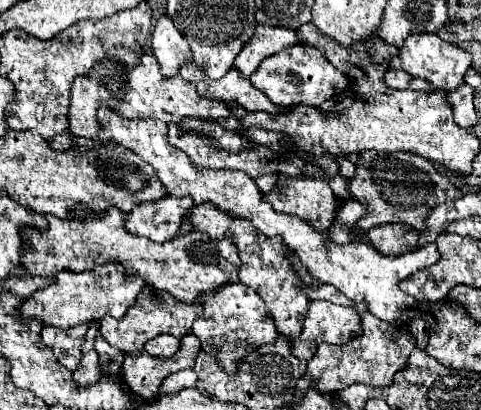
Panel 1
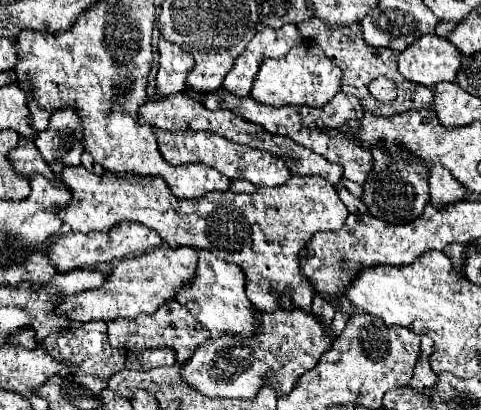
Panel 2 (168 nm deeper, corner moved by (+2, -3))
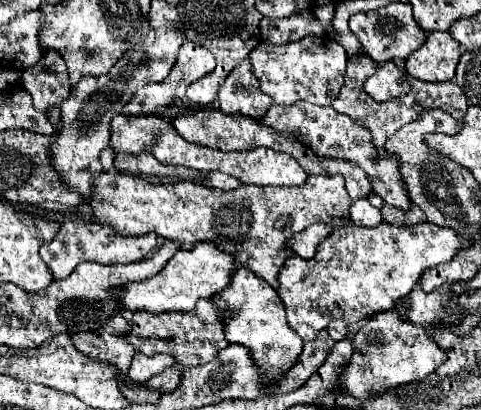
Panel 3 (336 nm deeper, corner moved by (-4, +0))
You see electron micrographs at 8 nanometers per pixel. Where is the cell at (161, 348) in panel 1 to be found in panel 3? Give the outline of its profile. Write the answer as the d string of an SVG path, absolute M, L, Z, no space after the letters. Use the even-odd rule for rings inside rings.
M136 352L128 368L128 378L134 382L146 382L146 378L152 378L154 374L166 370L170 364L174 364L174 360L168 354L146 356L142 352Z

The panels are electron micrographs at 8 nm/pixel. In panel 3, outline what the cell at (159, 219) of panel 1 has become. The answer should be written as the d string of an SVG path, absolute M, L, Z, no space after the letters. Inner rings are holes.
M70 218L70 220L66 220L62 224L62 230L58 232L58 236L50 244L42 246L40 258L44 260L44 264L54 274L54 280L62 280L66 276L70 276L72 270L84 260L98 262L98 264L130 264L130 262L138 262L138 260L142 260L144 256L148 256L156 248L156 242L158 242L156 234L120 236L108 224Z

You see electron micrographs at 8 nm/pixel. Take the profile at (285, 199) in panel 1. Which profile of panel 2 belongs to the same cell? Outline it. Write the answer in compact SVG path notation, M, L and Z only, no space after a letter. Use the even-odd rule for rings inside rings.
M26 137L18 139L18 145L8 153L8 161L14 167L16 175L20 175L20 177L30 179L32 175L42 175L48 181L60 179L70 189L72 199L66 207L58 209L58 217L72 231L80 231L80 233L108 231L118 221L138 221L138 223L158 231L160 237L174 249L184 247L184 245L210 249L222 261L240 265L240 269L246 275L246 295L252 301L252 305L256 305L264 313L282 309L282 305L280 305L282 297L288 297L296 309L302 309L302 311L312 309L314 291L312 291L308 277L302 275L302 271L300 271L300 251L314 237L314 233L336 231L344 225L344 221L348 217L348 209L336 197L334 187L316 175L312 175L312 177L292 175L284 185L272 187L272 189L260 187L258 193L252 193L252 195L224 191L224 193L208 193L208 195L196 197L196 199L178 199L172 195L172 191L168 189L168 185L164 185L164 181L160 177L152 177L152 175L128 175L128 173L118 175L118 173L106 173L106 171L102 175L96 175L92 171L86 171L84 165L64 167L60 171L60 175L56 175L50 169L50 165L42 159L34 141L26 139Z

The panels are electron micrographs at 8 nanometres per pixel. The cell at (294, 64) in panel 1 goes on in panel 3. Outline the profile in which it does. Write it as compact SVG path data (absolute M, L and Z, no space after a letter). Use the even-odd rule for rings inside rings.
M306 36L290 44L266 44L260 42L250 52L252 72L260 82L260 90L268 94L276 104L296 104L300 100L316 106L330 106L342 88L346 74L346 50L330 36Z

